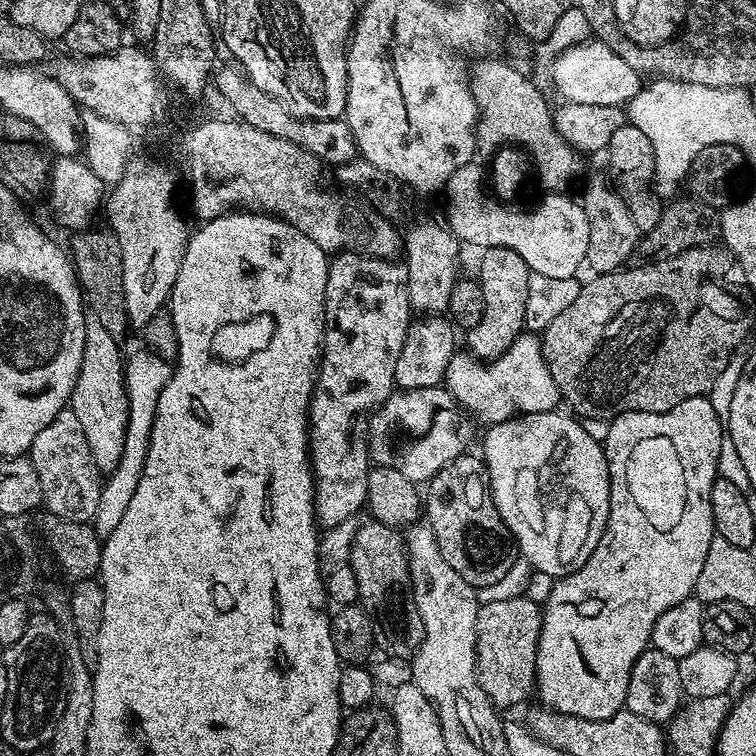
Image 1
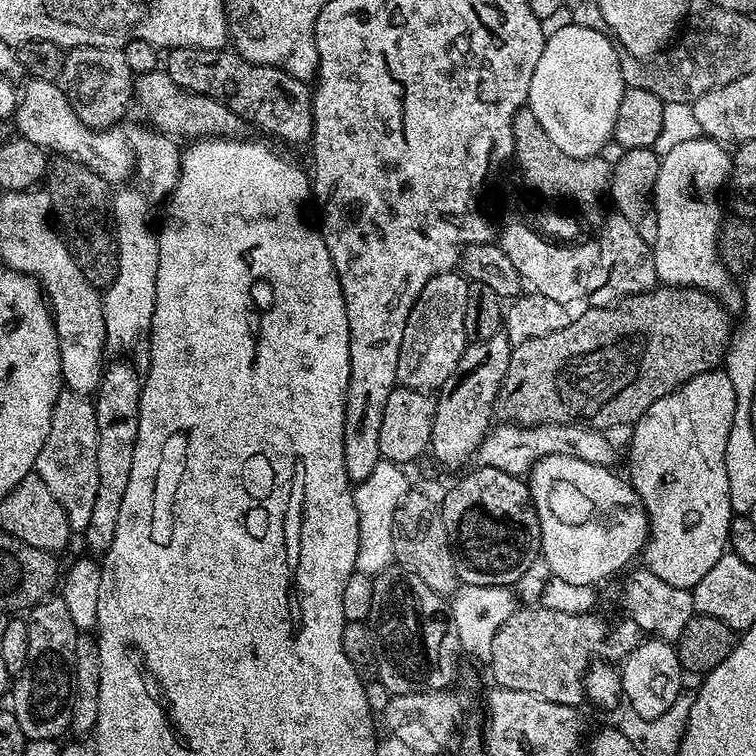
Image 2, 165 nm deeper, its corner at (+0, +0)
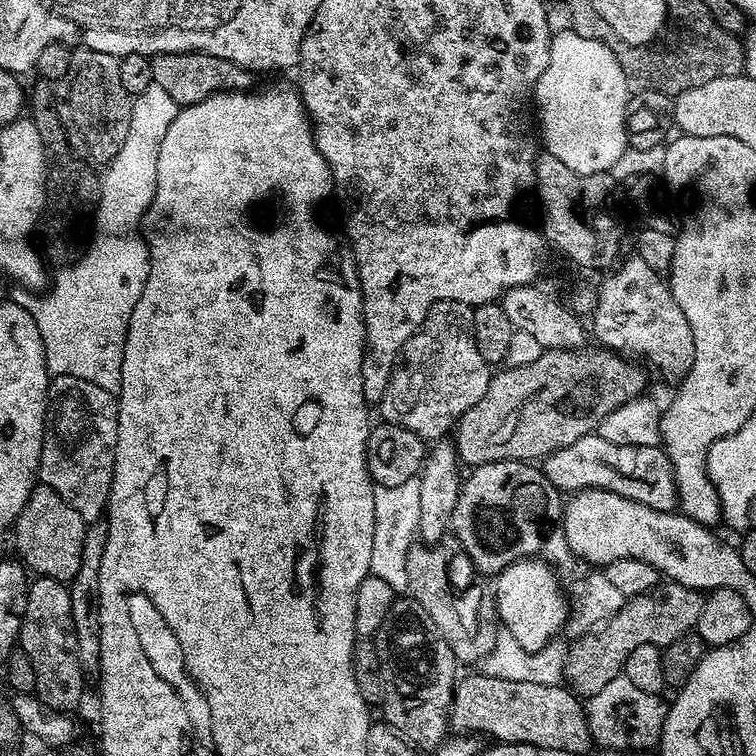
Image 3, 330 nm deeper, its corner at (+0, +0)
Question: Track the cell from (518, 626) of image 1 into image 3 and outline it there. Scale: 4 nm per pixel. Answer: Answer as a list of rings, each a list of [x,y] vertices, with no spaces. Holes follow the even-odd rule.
[[[671,582],[663,585],[664,596],[636,596],[629,599],[622,607],[603,624],[575,637],[576,641],[568,648],[568,657],[565,660],[564,680],[577,693],[583,697],[592,697],[602,686],[606,686],[615,676],[621,675],[624,670],[626,658],[637,646],[653,644],[654,647],[663,649],[667,644],[673,644],[683,636],[689,635],[695,629],[698,618],[702,618],[702,606],[704,605],[705,593],[699,588],[682,586]]]

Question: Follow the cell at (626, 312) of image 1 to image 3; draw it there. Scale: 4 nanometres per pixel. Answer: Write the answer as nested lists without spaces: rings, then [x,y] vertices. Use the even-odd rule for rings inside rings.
[[[604,346],[595,347],[549,348],[524,366],[501,367],[486,386],[486,394],[455,421],[459,463],[539,461],[596,430],[616,407],[643,397],[649,373],[635,359]]]

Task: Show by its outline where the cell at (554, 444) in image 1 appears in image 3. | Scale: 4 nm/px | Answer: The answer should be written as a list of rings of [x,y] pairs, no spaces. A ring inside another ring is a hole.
[[[583,488],[573,495],[572,501],[562,508],[562,531],[570,542],[574,554],[581,560],[589,560],[592,566],[606,566],[614,560],[634,558],[657,568],[671,583],[711,590],[718,580],[712,577],[712,532],[707,524],[699,524],[673,510],[663,512],[651,509],[638,500],[631,500],[610,489]]]

